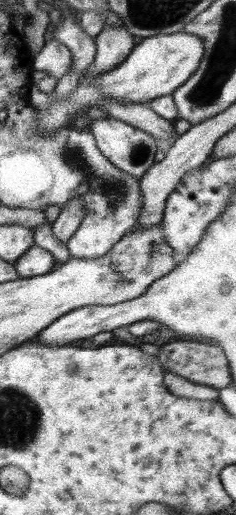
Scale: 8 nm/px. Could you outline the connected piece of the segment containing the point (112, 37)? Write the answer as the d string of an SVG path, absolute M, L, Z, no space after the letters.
M109 24L95 36L94 40L96 54L88 69L91 74L101 74L101 72L113 69L127 58L127 54L135 46L135 36L123 25L114 27L113 24Z

